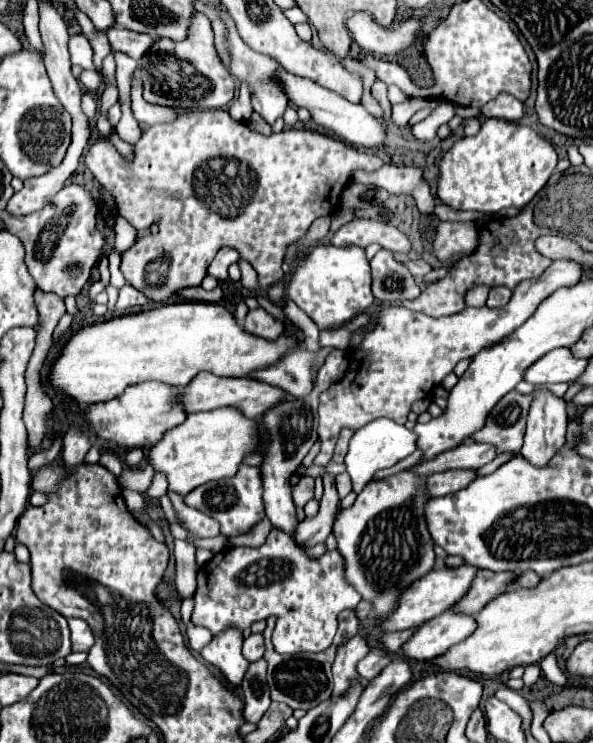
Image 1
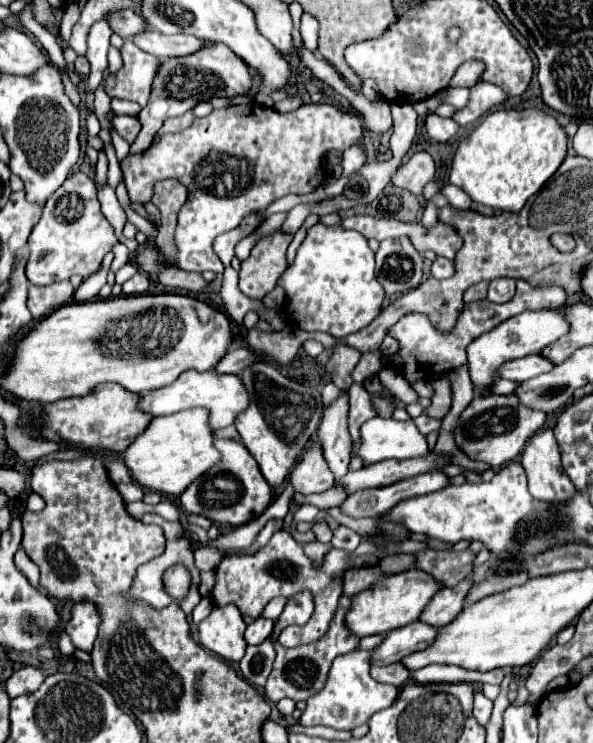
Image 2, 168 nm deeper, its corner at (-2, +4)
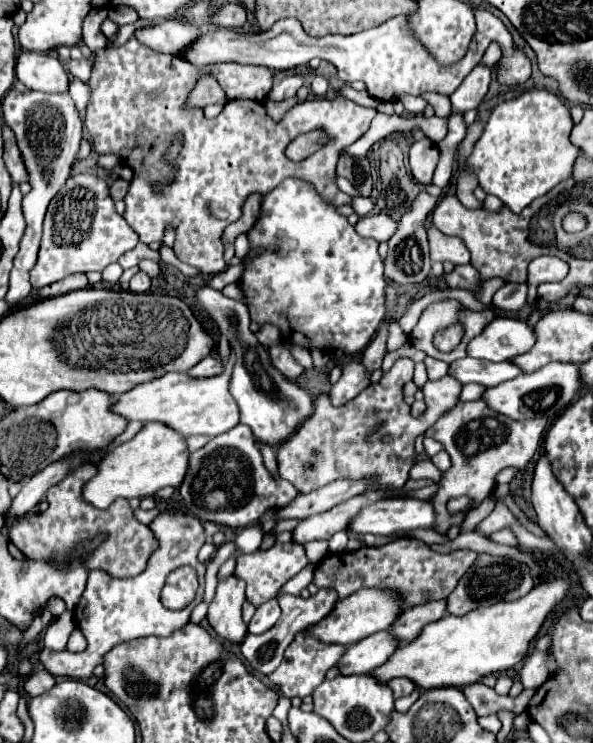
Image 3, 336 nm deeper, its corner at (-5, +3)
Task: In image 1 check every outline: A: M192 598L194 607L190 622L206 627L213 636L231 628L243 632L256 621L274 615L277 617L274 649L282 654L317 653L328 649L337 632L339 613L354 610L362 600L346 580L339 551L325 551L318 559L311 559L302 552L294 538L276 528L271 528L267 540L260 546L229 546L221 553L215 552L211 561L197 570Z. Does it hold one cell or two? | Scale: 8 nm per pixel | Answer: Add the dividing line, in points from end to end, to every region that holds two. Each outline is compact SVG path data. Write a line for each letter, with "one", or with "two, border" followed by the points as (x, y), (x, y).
A: one

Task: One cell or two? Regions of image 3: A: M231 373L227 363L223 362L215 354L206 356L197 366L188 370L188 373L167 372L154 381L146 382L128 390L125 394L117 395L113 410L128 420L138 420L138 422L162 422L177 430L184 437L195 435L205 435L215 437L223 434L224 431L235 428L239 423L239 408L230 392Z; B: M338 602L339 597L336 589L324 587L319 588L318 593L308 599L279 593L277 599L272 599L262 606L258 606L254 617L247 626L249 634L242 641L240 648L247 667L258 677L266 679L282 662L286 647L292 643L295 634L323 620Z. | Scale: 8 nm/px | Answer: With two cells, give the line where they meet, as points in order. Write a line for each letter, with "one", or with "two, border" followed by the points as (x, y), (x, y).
A: two, border (227, 367), (223, 372), (207, 377), (193, 377), (186, 373)
B: two, border (278, 598), (280, 609), (278, 620), (263, 633), (249, 633)

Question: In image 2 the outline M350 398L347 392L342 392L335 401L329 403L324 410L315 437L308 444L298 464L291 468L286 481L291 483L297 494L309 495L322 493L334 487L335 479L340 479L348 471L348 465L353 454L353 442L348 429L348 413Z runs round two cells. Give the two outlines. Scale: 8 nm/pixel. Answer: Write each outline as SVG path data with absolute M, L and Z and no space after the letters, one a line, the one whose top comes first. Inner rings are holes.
M342 392L324 410L323 418L314 437L320 441L323 456L325 456L335 479L340 479L347 473L353 454L353 442L348 429L349 411L349 395L347 392Z
M313 439L298 464L291 468L286 481L291 483L297 494L322 493L334 487L335 476L325 456L319 440Z

